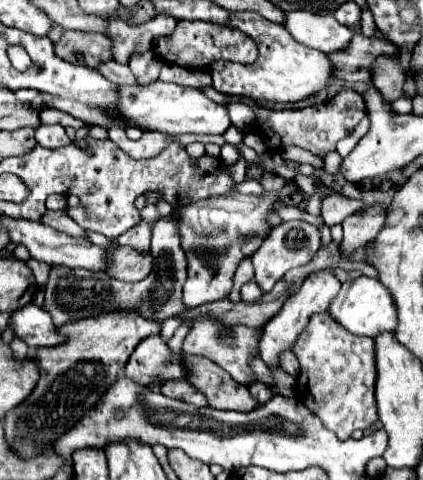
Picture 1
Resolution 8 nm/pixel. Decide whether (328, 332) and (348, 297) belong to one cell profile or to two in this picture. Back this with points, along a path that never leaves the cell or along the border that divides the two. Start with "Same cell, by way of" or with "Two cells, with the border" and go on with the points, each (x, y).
Two cells, with the border (327, 312), (331, 320), (338, 324), (339, 328), (344, 328), (348, 333), (351, 333), (351, 336), (374, 338)

